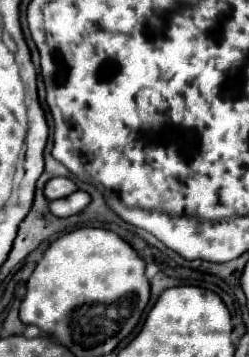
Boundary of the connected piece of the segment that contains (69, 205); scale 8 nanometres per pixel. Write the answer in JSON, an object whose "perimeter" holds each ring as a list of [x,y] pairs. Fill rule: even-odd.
{"perimeter":[[[75,191],[75,193],[69,195],[69,197],[51,201],[51,203],[49,203],[49,209],[51,209],[51,213],[57,215],[57,217],[69,217],[69,215],[81,213],[89,203],[91,203],[89,193],[85,193],[85,191]]]}

